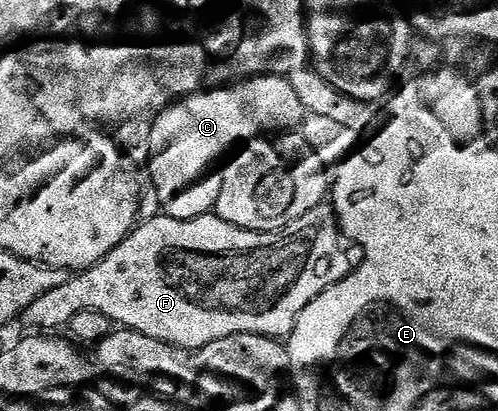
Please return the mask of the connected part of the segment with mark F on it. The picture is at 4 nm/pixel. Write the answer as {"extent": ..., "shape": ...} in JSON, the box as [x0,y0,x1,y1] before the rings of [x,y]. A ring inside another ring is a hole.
{"extent":[21,202,353,350],"shape":[[[327,202],[318,204],[313,210],[309,210],[309,214],[305,214],[296,224],[283,229],[282,232],[250,232],[225,222],[217,214],[199,216],[196,220],[178,220],[172,216],[160,214],[154,216],[152,220],[143,220],[101,263],[95,264],[85,272],[72,275],[57,290],[51,290],[49,294],[37,298],[37,302],[33,302],[33,306],[29,306],[23,311],[21,320],[22,323],[25,322],[31,327],[28,329],[51,334],[56,331],[54,328],[66,329],[73,322],[73,318],[77,318],[77,314],[81,314],[85,310],[93,310],[105,314],[105,318],[109,318],[112,325],[119,328],[131,328],[149,338],[157,338],[161,342],[169,342],[173,346],[188,350],[202,350],[205,346],[209,346],[209,342],[217,342],[221,338],[229,338],[237,334],[287,338],[295,329],[297,318],[307,306],[312,304],[325,290],[329,290],[329,286],[339,284],[345,277],[351,275],[353,271],[351,251],[353,251],[353,245],[339,229],[339,218],[335,215],[334,207]]]}

